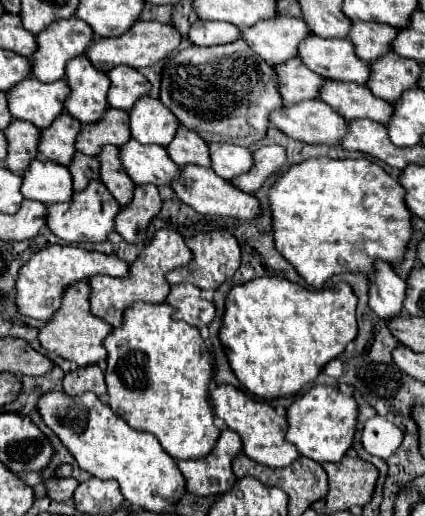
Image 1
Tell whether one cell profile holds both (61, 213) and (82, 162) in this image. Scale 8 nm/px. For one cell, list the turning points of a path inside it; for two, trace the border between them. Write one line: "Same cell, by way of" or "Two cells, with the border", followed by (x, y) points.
Two cells, with the border (75, 191), (84, 191), (85, 189), (87, 189), (88, 184), (90, 182), (100, 180)

